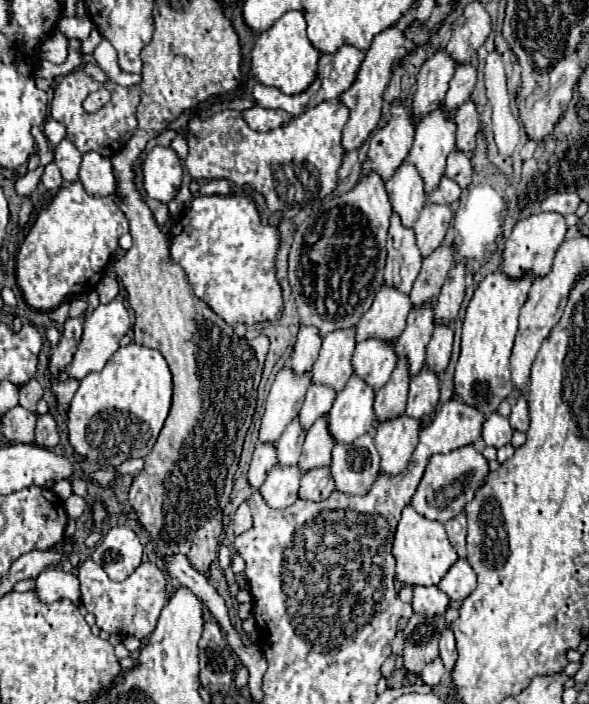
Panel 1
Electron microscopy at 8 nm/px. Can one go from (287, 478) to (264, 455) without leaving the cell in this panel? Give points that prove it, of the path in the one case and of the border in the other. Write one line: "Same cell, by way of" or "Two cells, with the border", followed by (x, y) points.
Two cells, with the border (259, 490), (271, 469), (278, 464)

